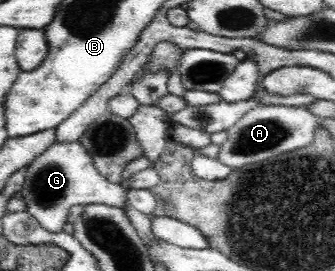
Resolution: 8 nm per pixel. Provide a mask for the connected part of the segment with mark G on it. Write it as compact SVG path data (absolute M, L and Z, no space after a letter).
M79 141L52 143L26 167L24 179L21 191L25 210L50 233L64 231L68 211L73 206L106 204L124 210L124 204L127 203L127 191L99 173L90 154Z

